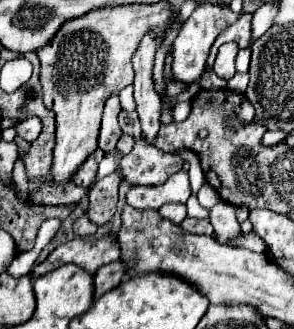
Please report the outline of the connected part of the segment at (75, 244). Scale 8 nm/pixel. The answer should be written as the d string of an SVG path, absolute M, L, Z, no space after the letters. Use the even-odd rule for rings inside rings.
M108 233L102 235L100 239L72 239L60 247L56 247L44 263L34 267L34 275L40 277L64 263L76 263L84 267L90 273L96 273L98 267L120 259L120 249L118 249L118 239Z

